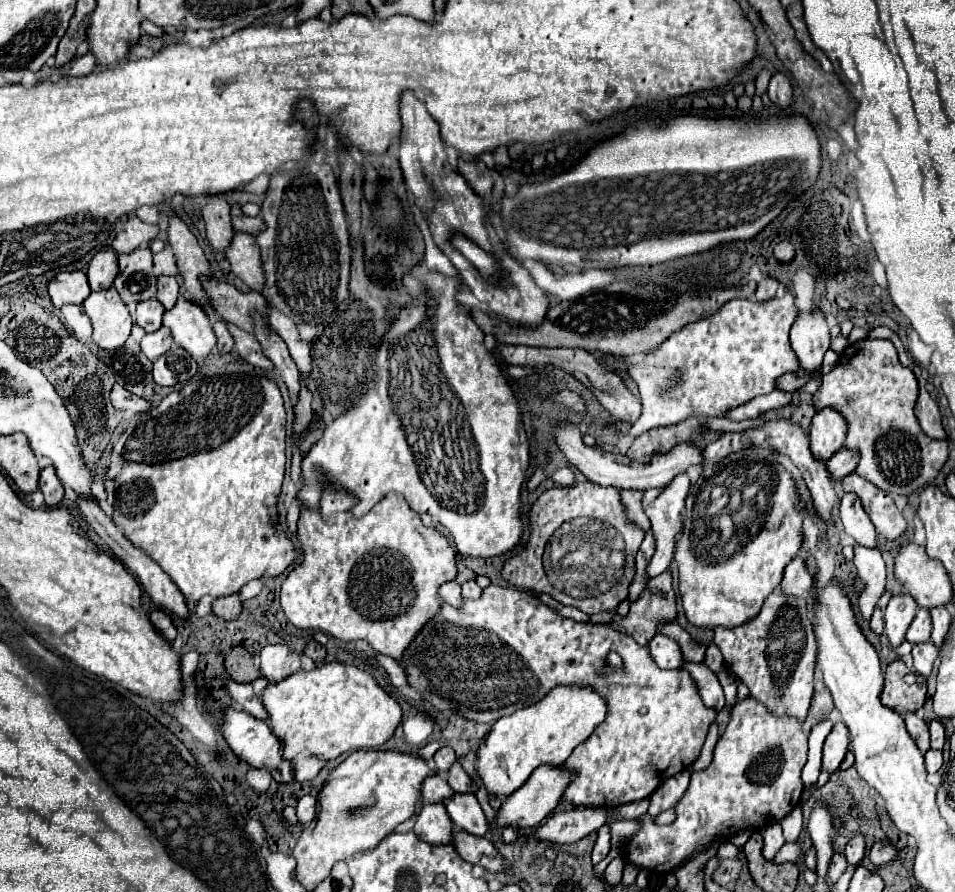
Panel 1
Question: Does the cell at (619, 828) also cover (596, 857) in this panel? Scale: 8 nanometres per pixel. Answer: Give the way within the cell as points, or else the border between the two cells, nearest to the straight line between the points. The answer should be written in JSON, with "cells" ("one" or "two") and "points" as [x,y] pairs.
{"cells":"two","points":[[593,866],[603,861],[608,853],[610,853],[610,847],[612,847],[612,843],[610,843],[612,841],[610,827],[606,824]]}

